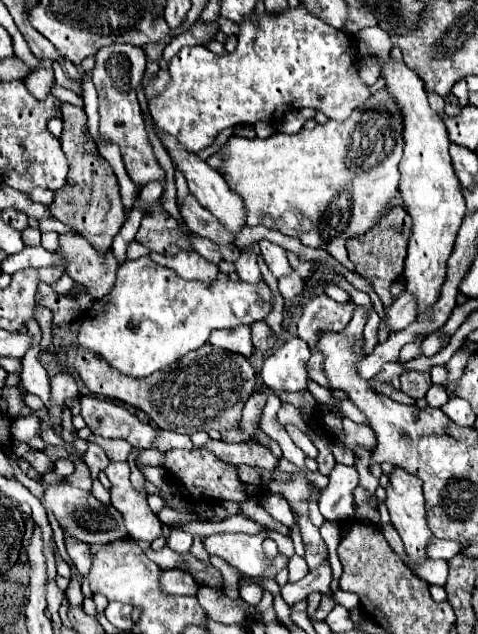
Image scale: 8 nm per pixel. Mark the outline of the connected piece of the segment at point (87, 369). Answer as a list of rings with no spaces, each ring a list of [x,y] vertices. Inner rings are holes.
[[[205,344],[203,348],[185,354],[167,370],[155,372],[149,378],[125,376],[111,368],[99,354],[87,352],[85,348],[71,348],[71,352],[59,352],[57,358],[63,366],[77,372],[91,392],[131,404],[149,414],[161,430],[173,430],[179,434],[193,434],[211,428],[237,428],[243,404],[247,402],[255,386],[255,370],[245,356],[231,354],[211,344]]]

